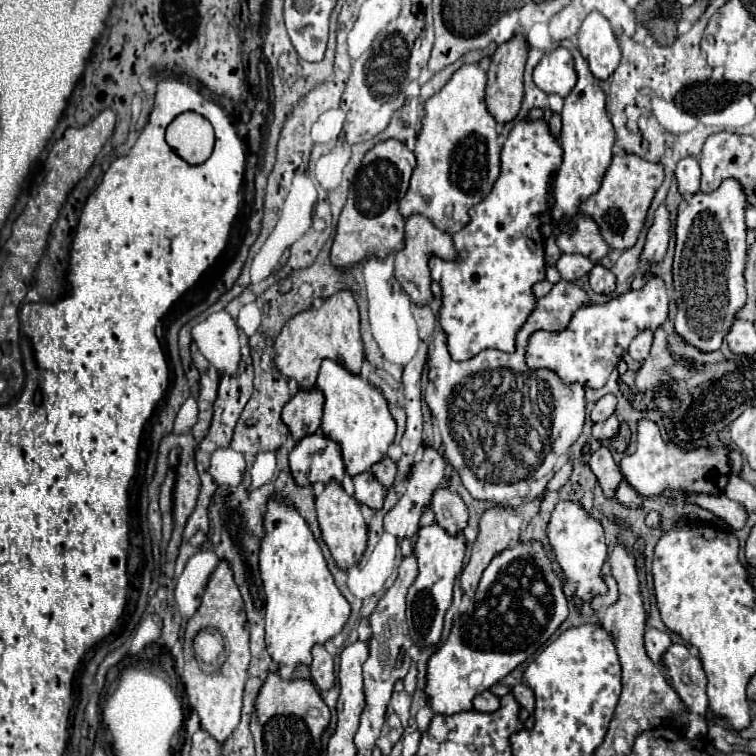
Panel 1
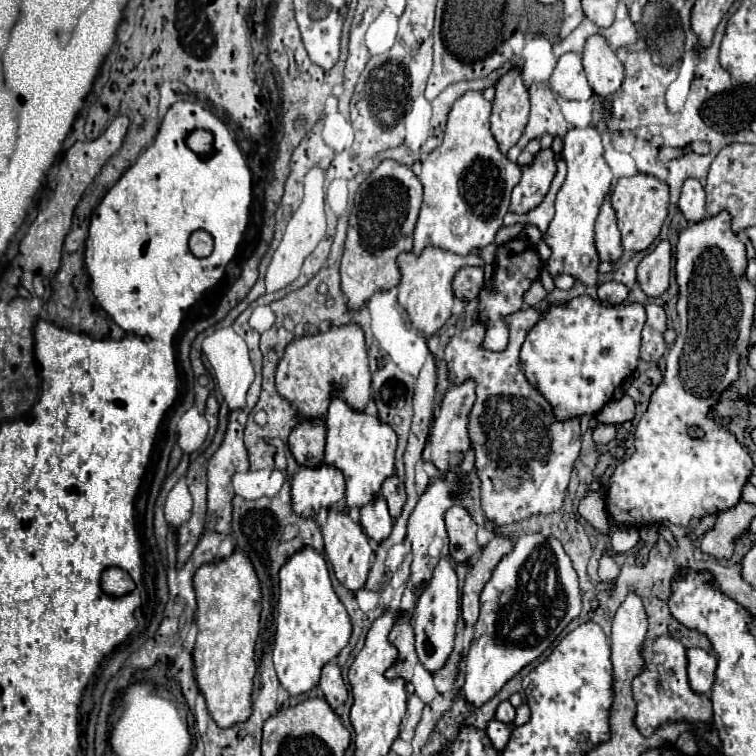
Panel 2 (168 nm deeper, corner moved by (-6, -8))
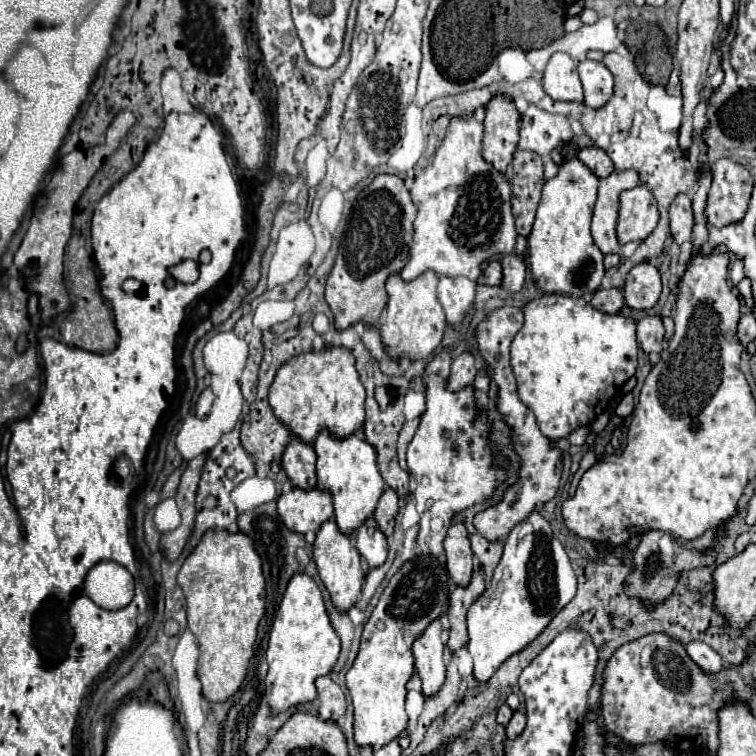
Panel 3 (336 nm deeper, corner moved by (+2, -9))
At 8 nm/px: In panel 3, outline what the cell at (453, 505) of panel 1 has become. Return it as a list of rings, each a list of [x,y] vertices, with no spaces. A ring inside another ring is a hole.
[[[457,522],[451,524],[447,538],[445,538],[445,556],[447,556],[447,570],[457,586],[467,586],[473,574],[473,552],[467,536],[465,524]]]

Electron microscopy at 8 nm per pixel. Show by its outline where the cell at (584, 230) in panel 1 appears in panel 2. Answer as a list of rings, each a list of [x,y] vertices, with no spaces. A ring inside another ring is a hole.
[[[611,191],[603,201],[597,223],[595,223],[595,245],[597,245],[601,261],[615,263],[623,253],[621,235],[619,235],[617,219],[615,219],[615,209],[611,207]]]

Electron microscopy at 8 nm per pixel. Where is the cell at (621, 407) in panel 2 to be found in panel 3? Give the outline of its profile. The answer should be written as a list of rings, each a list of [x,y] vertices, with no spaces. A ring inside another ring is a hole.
[[[628,393],[623,397],[623,400],[619,402],[619,406],[617,406],[615,414],[617,414],[617,416],[621,416],[621,418],[627,418],[629,414],[632,414],[633,408],[634,408],[634,398],[633,396],[631,396],[631,393]]]

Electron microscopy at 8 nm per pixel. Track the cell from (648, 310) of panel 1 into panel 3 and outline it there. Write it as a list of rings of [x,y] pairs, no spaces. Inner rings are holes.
[[[563,294],[539,296],[531,300],[523,308],[523,312],[525,312],[525,324],[517,332],[511,344],[511,368],[517,378],[519,398],[535,414],[539,430],[547,438],[559,440],[569,436],[573,428],[587,426],[601,412],[605,412],[617,388],[635,374],[637,368],[635,320],[623,314],[599,312],[583,298],[573,298]]]

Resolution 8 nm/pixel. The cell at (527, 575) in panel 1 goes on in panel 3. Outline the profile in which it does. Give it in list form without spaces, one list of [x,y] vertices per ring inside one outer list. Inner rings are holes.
[[[533,512],[527,522],[533,526],[533,534],[517,540],[519,524],[511,530],[489,588],[467,612],[467,650],[475,662],[473,676],[477,682],[487,682],[507,658],[531,644],[575,596],[575,572],[561,542],[553,536],[549,522],[539,512]]]

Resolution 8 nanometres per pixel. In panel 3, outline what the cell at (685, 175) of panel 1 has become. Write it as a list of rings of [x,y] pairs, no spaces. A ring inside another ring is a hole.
[[[677,194],[677,198],[673,200],[673,204],[669,208],[669,216],[671,216],[671,234],[673,234],[673,238],[679,244],[691,240],[695,222],[693,222],[691,198],[687,194]]]

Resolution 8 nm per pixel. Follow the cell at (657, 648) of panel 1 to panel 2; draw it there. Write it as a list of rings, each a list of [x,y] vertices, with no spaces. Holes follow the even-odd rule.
[[[659,637],[653,641],[653,645],[643,647],[643,669],[633,679],[633,699],[637,703],[635,711],[635,727],[643,737],[653,735],[661,725],[665,723],[711,723],[713,721],[713,709],[711,699],[705,693],[693,693],[689,689],[689,677],[687,677],[687,653],[685,647],[673,639],[673,637]]]

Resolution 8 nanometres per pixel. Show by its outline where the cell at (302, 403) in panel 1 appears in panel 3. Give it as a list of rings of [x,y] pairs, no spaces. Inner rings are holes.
[[[293,436],[283,452],[281,466],[287,472],[293,486],[313,488],[317,484],[315,460],[317,460],[317,454],[315,454],[313,444],[307,444],[307,442],[299,440],[297,436]]]

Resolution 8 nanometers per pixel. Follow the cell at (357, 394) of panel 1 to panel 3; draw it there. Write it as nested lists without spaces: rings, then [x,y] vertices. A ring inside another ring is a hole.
[[[321,430],[313,446],[317,450],[317,486],[331,490],[335,504],[335,522],[341,532],[349,534],[357,530],[361,522],[373,516],[375,504],[385,490],[385,482],[377,468],[377,450],[373,444],[357,438],[355,434],[337,438],[329,430]]]

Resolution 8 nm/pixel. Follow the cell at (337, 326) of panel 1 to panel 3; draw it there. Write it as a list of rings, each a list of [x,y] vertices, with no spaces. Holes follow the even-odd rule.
[[[325,346],[321,352],[303,352],[285,362],[269,388],[269,404],[275,416],[303,442],[313,444],[317,430],[329,426],[333,434],[345,438],[365,420],[365,388],[355,368],[355,356],[349,348]]]

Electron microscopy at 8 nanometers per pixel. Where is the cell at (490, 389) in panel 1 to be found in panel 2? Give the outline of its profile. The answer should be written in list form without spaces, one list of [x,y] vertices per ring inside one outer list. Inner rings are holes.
[[[531,307],[505,317],[509,345],[501,353],[483,347],[483,323],[453,337],[445,349],[449,381],[461,383],[469,377],[477,381],[477,401],[469,415],[469,435],[477,457],[477,475],[481,479],[481,509],[485,519],[495,525],[509,525],[531,515],[559,511],[573,463],[581,449],[579,419],[557,421],[551,405],[527,383],[519,369],[519,349],[525,335],[539,319],[541,311]]]

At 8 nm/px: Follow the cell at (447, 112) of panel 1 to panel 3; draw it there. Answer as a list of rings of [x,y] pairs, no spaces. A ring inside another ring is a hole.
[[[453,116],[443,138],[443,144],[435,152],[431,164],[423,168],[421,174],[415,176],[411,198],[417,206],[417,218],[413,222],[415,234],[413,244],[409,250],[409,262],[401,270],[405,280],[417,278],[425,270],[433,270],[445,276],[465,276],[469,280],[477,280],[481,274],[481,262],[493,254],[513,252],[517,232],[511,214],[511,184],[507,182],[505,174],[495,172],[495,168],[481,156],[481,138],[483,138],[483,124],[471,116]]]

